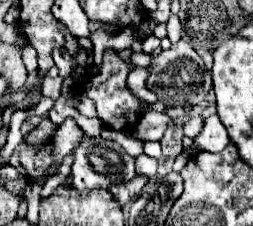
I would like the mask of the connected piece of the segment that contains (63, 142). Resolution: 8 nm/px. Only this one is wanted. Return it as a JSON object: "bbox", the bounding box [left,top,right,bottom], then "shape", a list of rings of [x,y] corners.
{"bbox":[49,119,87,173],"shape":[[[67,119],[67,121],[57,129],[57,133],[52,138],[54,147],[53,155],[58,163],[53,165],[49,171],[54,173],[59,169],[64,156],[70,153],[73,147],[77,147],[85,137],[87,137],[87,135],[79,129],[79,125],[75,123],[75,119]]]}

